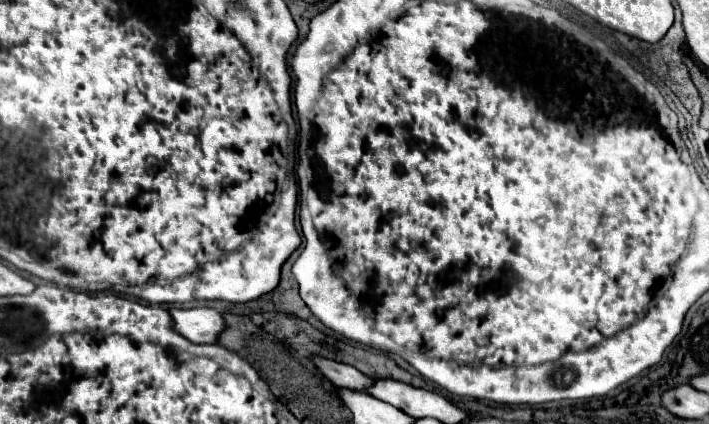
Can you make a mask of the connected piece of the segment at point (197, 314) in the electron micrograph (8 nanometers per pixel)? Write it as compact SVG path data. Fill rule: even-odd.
M171 308L171 318L175 322L175 330L195 344L215 344L215 338L219 338L219 330L223 330L223 316L213 308Z

